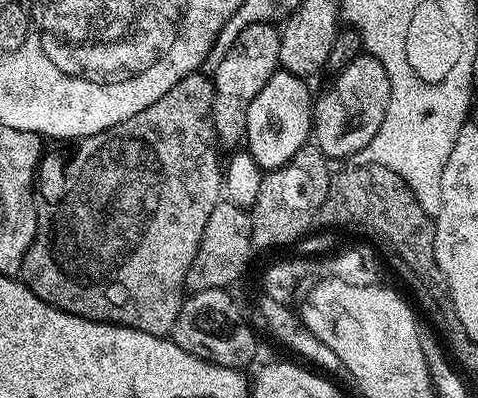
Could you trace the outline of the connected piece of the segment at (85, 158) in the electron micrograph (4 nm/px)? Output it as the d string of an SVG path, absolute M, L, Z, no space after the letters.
M196 72L185 76L181 80L177 80L177 84L173 84L173 88L169 88L169 92L165 92L165 96L161 96L161 100L157 100L157 104L149 104L149 108L145 108L145 112L137 112L137 116L129 116L129 120L125 120L121 124L117 124L113 128L105 128L101 132L97 132L93 136L85 136L84 138L74 139L70 144L63 144L60 150L44 153L39 160L39 167L35 169L35 184L33 193L35 195L35 215L37 216L37 230L33 236L33 244L29 244L29 248L23 257L23 268L21 271L21 281L23 285L29 287L34 294L45 304L49 304L53 308L57 308L61 312L69 312L73 316L81 316L85 320L93 320L94 322L109 322L112 326L128 326L137 332L145 332L152 334L158 338L170 335L175 329L175 321L179 319L179 313L185 301L185 287L187 284L187 273L189 266L193 264L193 258L197 256L197 248L201 244L201 238L205 232L205 224L209 224L209 216L213 212L213 208L221 200L223 194L223 176L225 173L224 163L219 162L219 153L221 147L219 144L219 134L215 131L213 122L213 100L215 99L215 83L210 77L207 78L203 72Z

